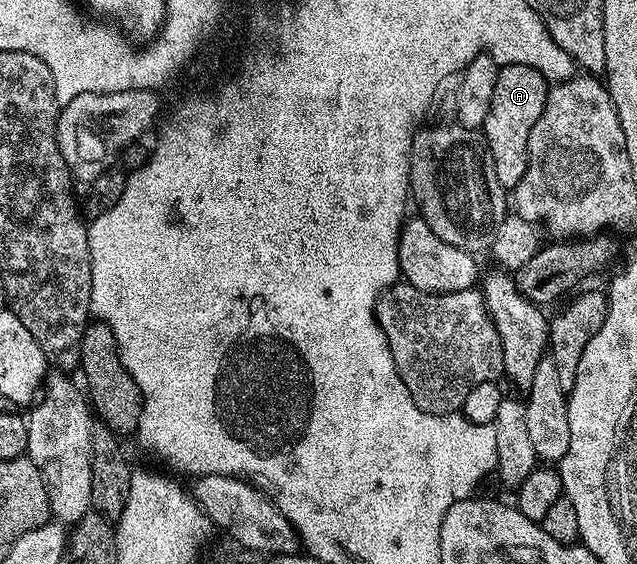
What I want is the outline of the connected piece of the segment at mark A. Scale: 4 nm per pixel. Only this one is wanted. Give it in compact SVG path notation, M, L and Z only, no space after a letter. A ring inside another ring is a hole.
M507 64L497 69L495 94L491 94L491 110L487 110L483 135L495 166L495 178L499 178L506 190L516 188L527 170L527 140L531 138L531 126L543 114L550 87L550 81L531 66Z

